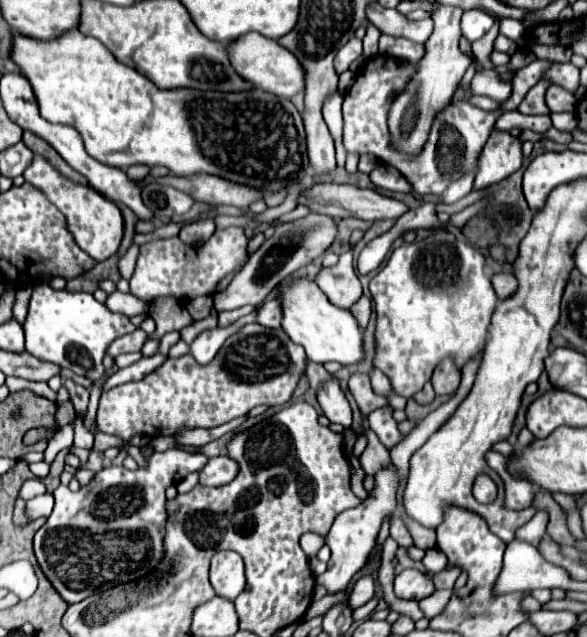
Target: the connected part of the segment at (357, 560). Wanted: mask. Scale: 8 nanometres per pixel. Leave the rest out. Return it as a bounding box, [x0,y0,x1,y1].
[315,466,399,594]

